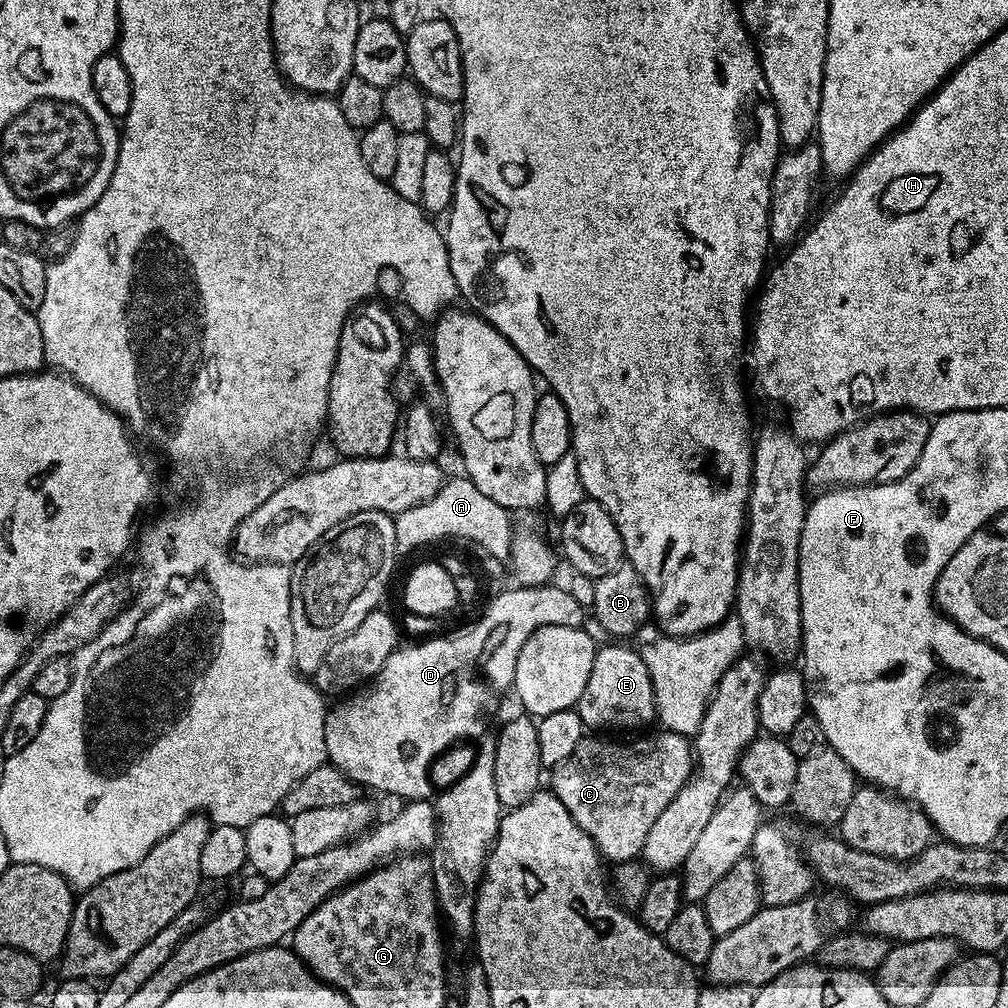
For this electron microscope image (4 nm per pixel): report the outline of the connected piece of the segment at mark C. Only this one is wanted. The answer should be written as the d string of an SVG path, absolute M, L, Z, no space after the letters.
M659 730L653 736L640 736L633 744L623 744L620 740L603 740L603 735L588 734L574 754L566 758L556 768L551 769L550 790L558 798L570 816L594 842L601 857L608 862L637 859L643 853L646 834L654 827L654 821L662 815L662 810L674 802L674 794L682 790L686 781L692 779L694 771L694 748L689 737L679 736L676 732Z

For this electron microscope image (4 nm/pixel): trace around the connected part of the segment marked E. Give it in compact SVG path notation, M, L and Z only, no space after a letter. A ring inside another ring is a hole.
M612 642L609 648L600 646L596 649L594 666L590 670L590 678L586 678L586 690L582 690L578 705L585 729L640 728L657 719L654 686L650 670L646 670L646 662L642 662L639 651L631 652L616 644L619 643Z

